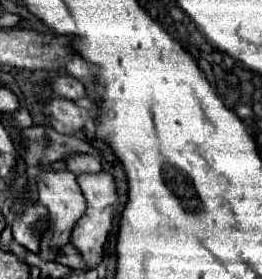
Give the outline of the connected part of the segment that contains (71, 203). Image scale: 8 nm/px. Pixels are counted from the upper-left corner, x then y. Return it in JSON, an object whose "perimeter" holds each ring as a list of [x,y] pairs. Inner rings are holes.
{"perimeter":[[[44,168],[44,172],[38,176],[38,202],[48,208],[50,212],[50,230],[46,232],[44,240],[40,242],[40,252],[38,256],[45,261],[55,259],[58,248],[70,244],[70,236],[72,230],[76,226],[76,222],[86,214],[86,198],[80,192],[80,184],[76,180],[76,176],[72,172],[48,172],[48,168]]]}

